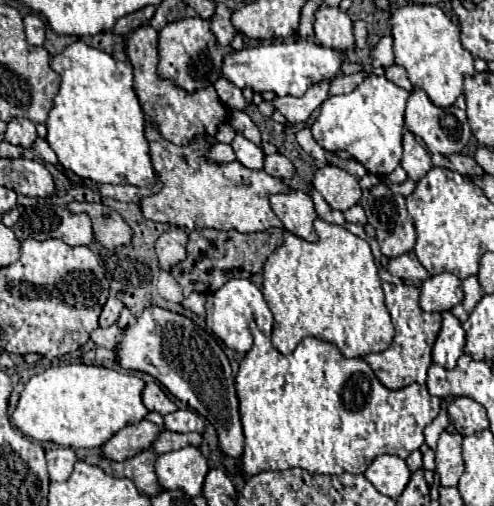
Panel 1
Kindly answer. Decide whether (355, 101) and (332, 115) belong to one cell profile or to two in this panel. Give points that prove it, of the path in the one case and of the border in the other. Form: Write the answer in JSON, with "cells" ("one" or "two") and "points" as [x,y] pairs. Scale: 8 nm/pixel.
{"cells":"one","points":[[341,106]]}

